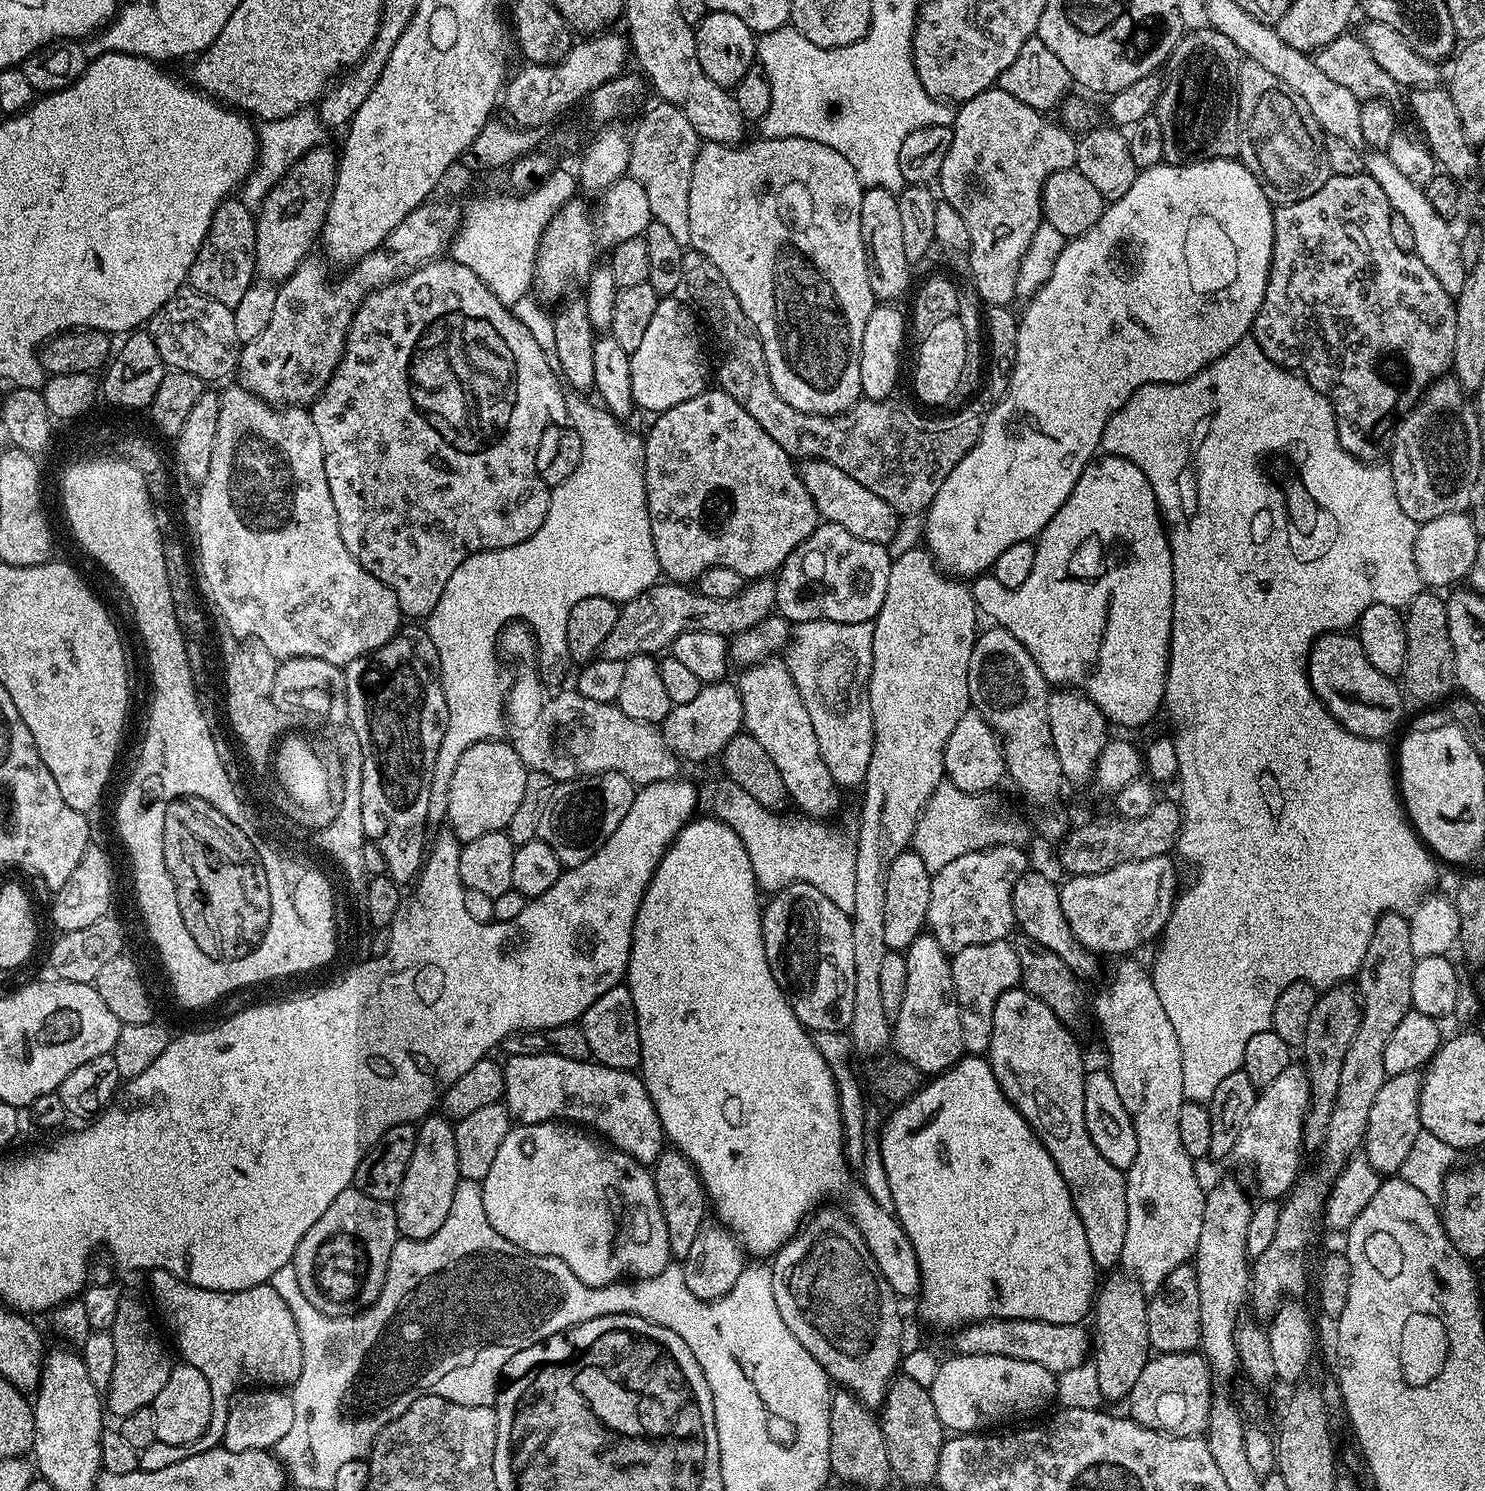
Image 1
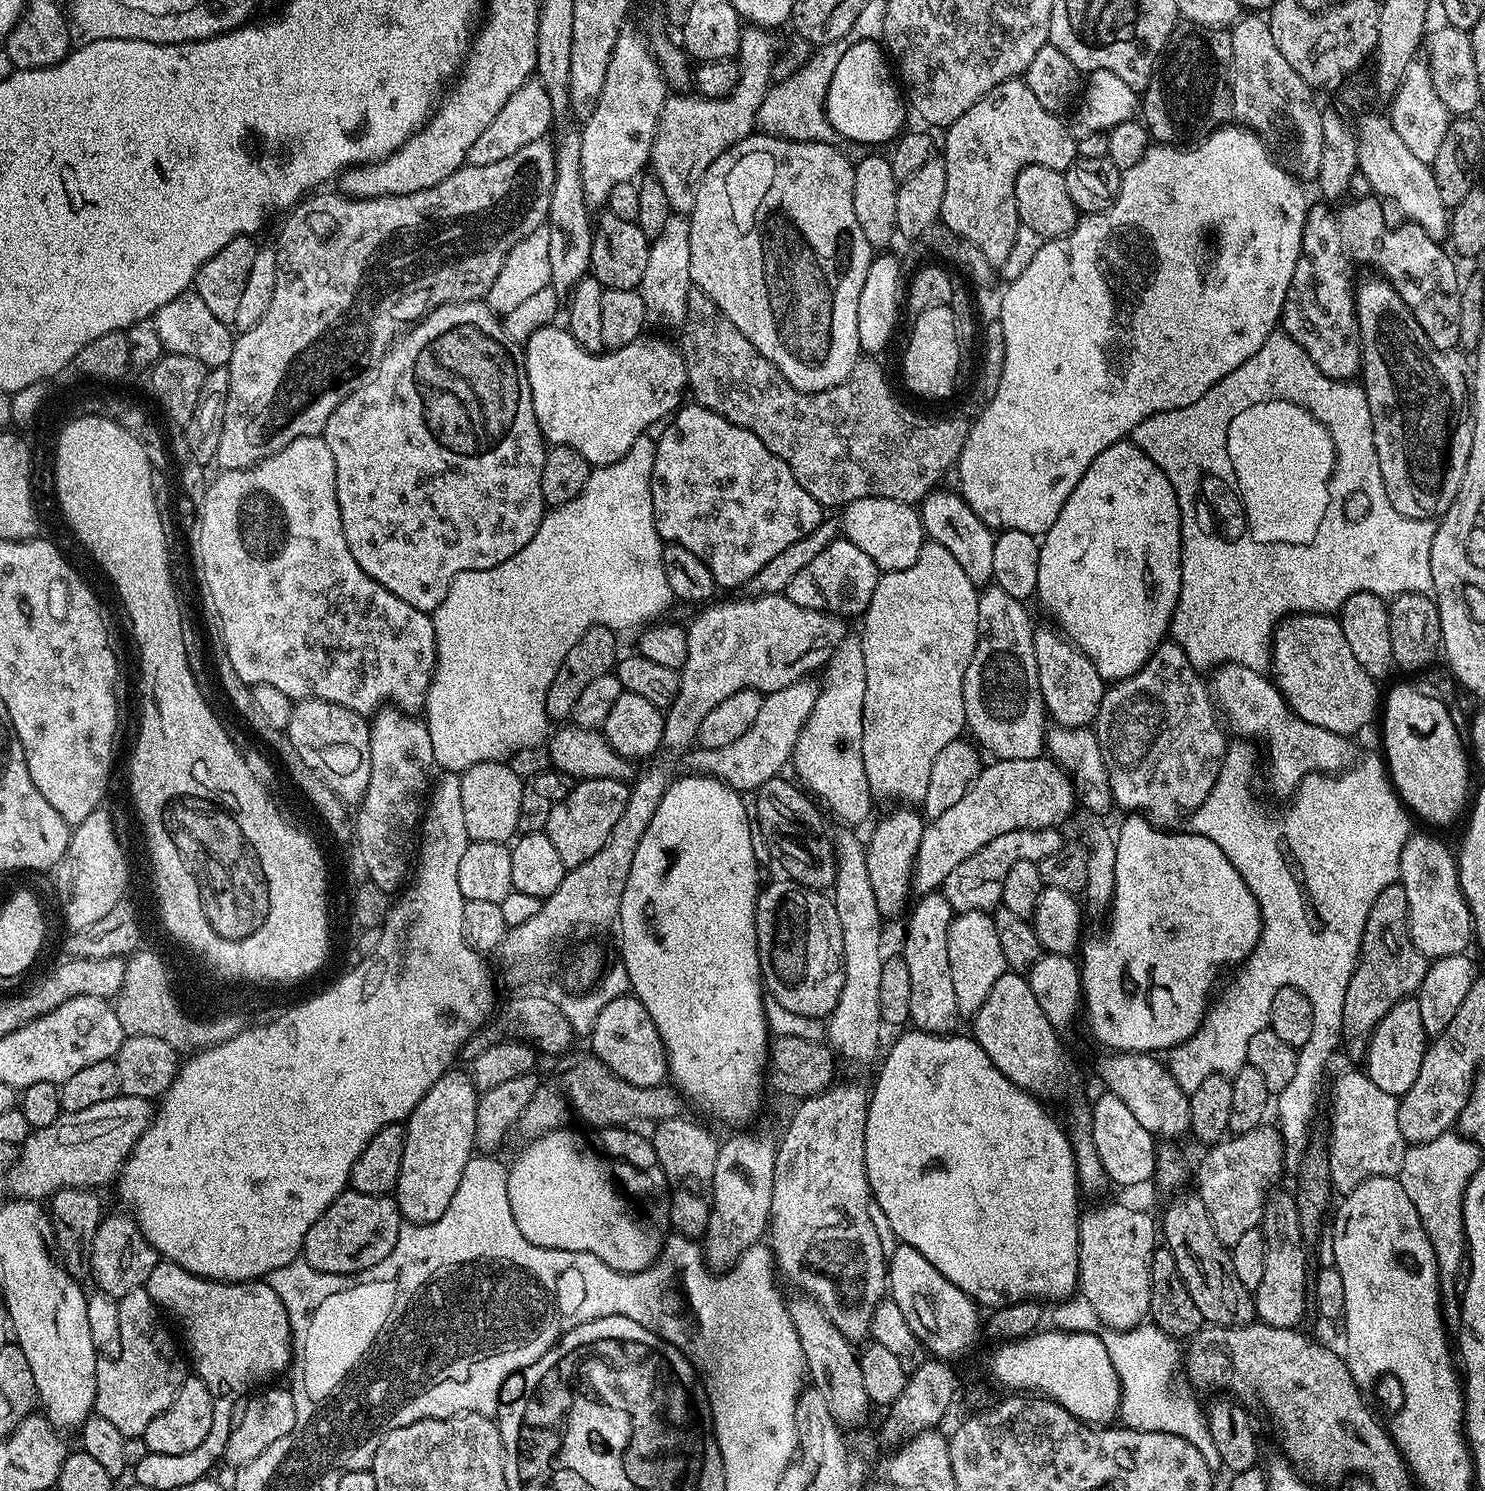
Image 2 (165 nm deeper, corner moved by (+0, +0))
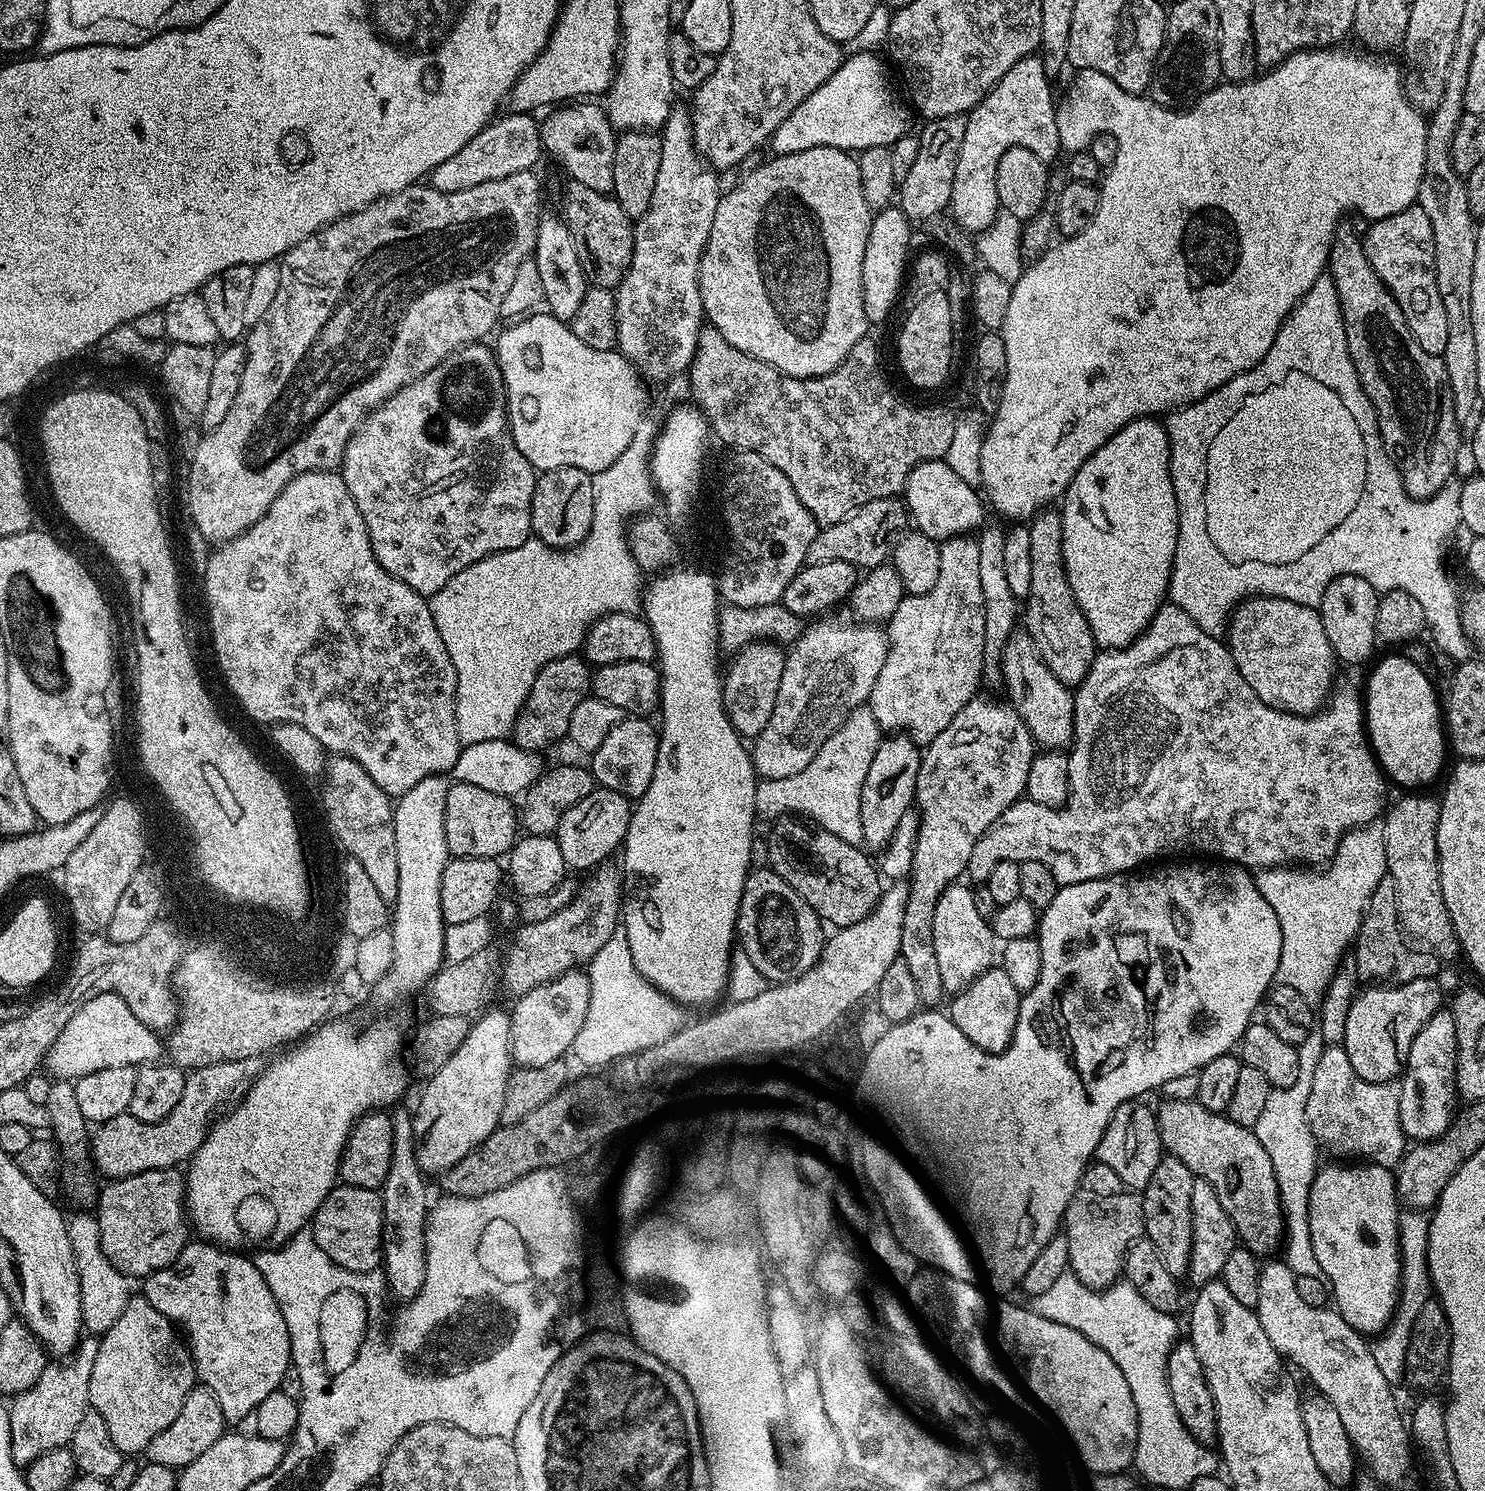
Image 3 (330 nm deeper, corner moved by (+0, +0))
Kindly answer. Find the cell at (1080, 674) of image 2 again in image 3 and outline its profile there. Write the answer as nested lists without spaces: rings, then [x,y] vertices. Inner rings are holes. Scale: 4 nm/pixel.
[[[1052,510],[1037,512],[1027,525],[1030,530],[1030,562],[1034,562],[1034,567],[1030,577],[1030,594],[1022,604],[1022,624],[1037,644],[1042,662],[1054,677],[1069,686],[1079,686],[1094,662],[1098,645],[1086,622],[1086,614],[1082,614],[1070,590],[1062,554],[1060,512],[1048,511]]]

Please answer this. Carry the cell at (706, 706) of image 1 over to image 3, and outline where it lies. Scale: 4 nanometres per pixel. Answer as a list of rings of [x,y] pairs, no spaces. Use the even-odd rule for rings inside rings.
[[[765,639],[748,644],[731,657],[732,665],[729,668],[727,665],[722,676],[724,709],[740,737],[755,738],[762,734],[762,730],[766,730],[766,722],[770,722],[770,714],[774,714],[774,701],[778,699],[784,658],[781,645]]]

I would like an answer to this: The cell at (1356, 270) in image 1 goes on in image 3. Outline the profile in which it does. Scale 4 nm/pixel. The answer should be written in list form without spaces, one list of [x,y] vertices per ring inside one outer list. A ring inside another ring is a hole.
[[[1413,206],[1401,212],[1392,212],[1390,218],[1373,220],[1367,225],[1368,233],[1363,233],[1364,249],[1370,258],[1370,266],[1382,278],[1382,282],[1394,294],[1394,298],[1400,302],[1400,309],[1408,320],[1410,330],[1417,334],[1428,332],[1426,347],[1430,354],[1443,357],[1446,350],[1446,334],[1448,322],[1446,309],[1442,306],[1442,294],[1438,292],[1436,271],[1434,270],[1434,230],[1430,230],[1430,218],[1426,218],[1426,210]]]

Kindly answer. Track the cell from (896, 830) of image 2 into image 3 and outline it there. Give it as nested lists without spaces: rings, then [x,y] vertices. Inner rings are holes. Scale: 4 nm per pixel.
[[[907,734],[885,735],[881,739],[878,750],[874,750],[870,771],[866,773],[866,782],[862,782],[862,806],[860,807],[864,844],[869,849],[887,848],[894,830],[898,830],[898,822],[902,822],[902,814],[906,814],[913,807],[921,755],[921,745],[913,742]]]

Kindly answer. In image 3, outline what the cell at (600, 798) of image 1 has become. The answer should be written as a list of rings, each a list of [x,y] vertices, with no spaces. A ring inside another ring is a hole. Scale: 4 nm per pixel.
[[[599,786],[593,787],[592,792],[586,794],[586,798],[582,798],[582,802],[570,806],[570,810],[562,814],[562,820],[558,822],[554,833],[568,869],[577,868],[578,871],[587,873],[603,865],[607,861],[604,859],[615,848],[617,851],[623,845],[630,826],[633,807],[633,801],[629,797]]]

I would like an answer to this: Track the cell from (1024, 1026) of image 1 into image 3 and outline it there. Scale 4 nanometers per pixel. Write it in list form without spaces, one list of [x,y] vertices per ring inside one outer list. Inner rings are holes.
[[[993,966],[951,997],[950,1015],[954,1026],[958,1026],[966,1038],[987,1052],[1006,1050],[1019,1020],[1021,995],[1021,989],[1014,986],[1014,981],[1006,975],[1003,966]]]

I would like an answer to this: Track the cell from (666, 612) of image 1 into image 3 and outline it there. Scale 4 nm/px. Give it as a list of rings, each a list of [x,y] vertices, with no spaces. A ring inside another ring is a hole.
[[[878,498],[874,502],[866,502],[845,520],[825,524],[817,531],[814,542],[810,542],[807,563],[842,560],[855,564],[860,570],[876,568],[891,557],[898,537],[909,527],[909,524],[910,513],[899,499]]]

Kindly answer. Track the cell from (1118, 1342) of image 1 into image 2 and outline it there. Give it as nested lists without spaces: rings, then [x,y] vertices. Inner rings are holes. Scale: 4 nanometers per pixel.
[[[1110,1202],[1081,1213],[1077,1289],[1107,1328],[1136,1328],[1150,1314],[1150,1266],[1158,1246],[1158,1224],[1142,1210]]]

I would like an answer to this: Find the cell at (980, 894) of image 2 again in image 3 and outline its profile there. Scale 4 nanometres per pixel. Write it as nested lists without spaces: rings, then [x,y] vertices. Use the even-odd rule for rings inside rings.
[[[1165,602],[1154,614],[1148,629],[1133,644],[1128,644],[1125,648],[1097,651],[1086,678],[1074,692],[1075,732],[1070,751],[1067,753],[1071,793],[1068,803],[1062,808],[1051,808],[1027,798],[1017,800],[985,830],[982,838],[978,838],[978,842],[974,842],[974,851],[970,854],[966,873],[967,879],[974,880],[972,882],[986,882],[994,866],[998,866],[998,862],[1048,858],[1051,852],[1056,855],[1054,871],[1056,883],[1060,886],[1124,874],[1147,865],[1152,862],[1147,860],[1152,860],[1155,856],[1164,856],[1167,852],[1217,852],[1224,859],[1221,861],[1231,862],[1248,870],[1283,868],[1299,864],[1324,866],[1331,860],[1336,847],[1340,845],[1341,836],[1346,835],[1349,828],[1363,828],[1364,825],[1373,823],[1385,811],[1384,795],[1387,794],[1389,785],[1366,735],[1366,712],[1362,707],[1361,685],[1359,688],[1352,680],[1337,679],[1327,706],[1315,712],[1313,716],[1296,716],[1292,712],[1285,712],[1282,708],[1275,708],[1262,702],[1258,694],[1254,694],[1254,690],[1250,690],[1250,686],[1242,678],[1227,643],[1220,641],[1219,644],[1216,640],[1219,639],[1213,633],[1206,632],[1196,625],[1194,618],[1190,618],[1186,610],[1182,610],[1177,604]]]

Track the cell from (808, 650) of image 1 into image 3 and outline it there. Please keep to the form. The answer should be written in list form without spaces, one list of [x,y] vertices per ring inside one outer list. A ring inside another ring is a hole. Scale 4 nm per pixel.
[[[867,706],[855,708],[842,722],[842,726],[838,726],[838,730],[834,730],[834,734],[826,738],[822,750],[814,754],[806,770],[798,770],[798,774],[790,774],[790,778],[761,779],[757,783],[754,794],[757,817],[775,818],[795,814],[797,817],[807,818],[817,829],[838,834],[842,842],[863,845],[860,813],[862,782],[866,782],[870,761],[873,760],[874,750],[878,750],[881,739],[882,729],[878,726],[872,709]]]

